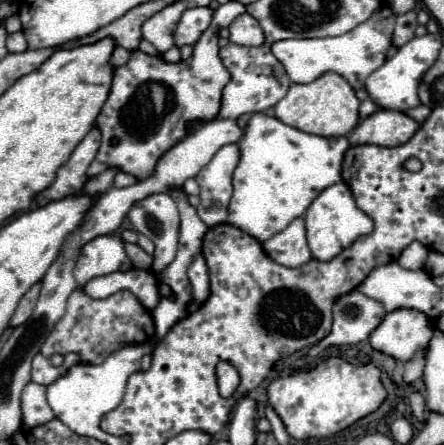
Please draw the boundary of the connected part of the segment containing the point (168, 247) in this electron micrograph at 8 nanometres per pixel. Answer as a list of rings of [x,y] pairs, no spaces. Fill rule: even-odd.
[[[168,193],[148,195],[146,199],[134,203],[134,207],[128,211],[128,219],[138,233],[154,241],[156,251],[152,271],[160,273],[174,261],[176,255],[180,227],[176,203]]]

